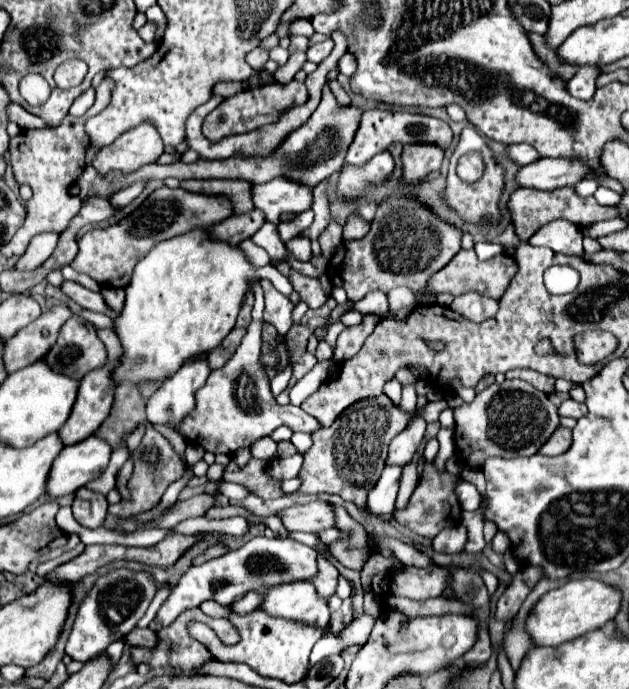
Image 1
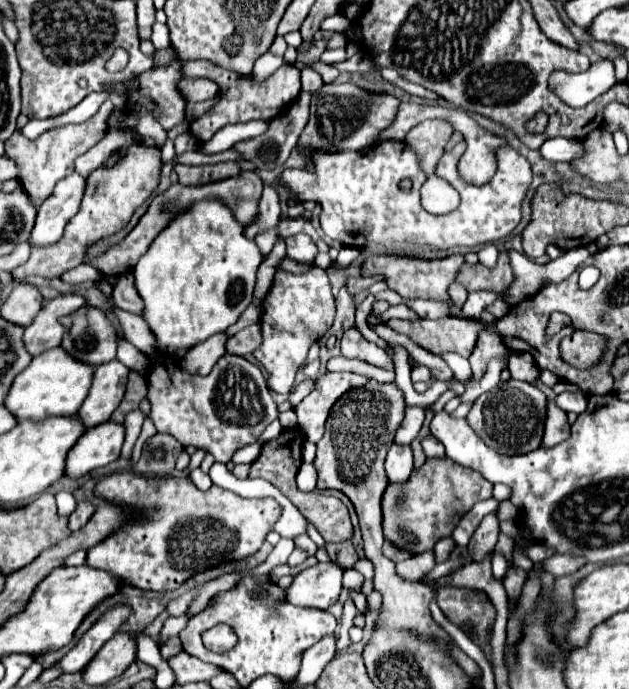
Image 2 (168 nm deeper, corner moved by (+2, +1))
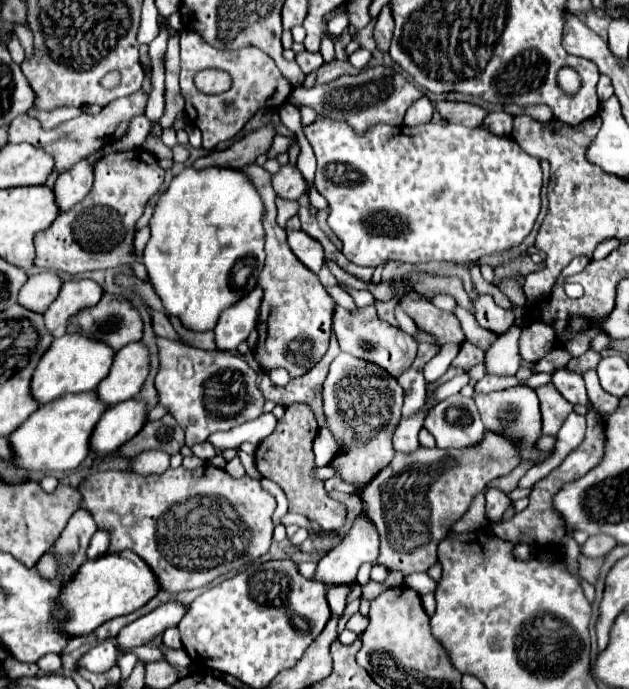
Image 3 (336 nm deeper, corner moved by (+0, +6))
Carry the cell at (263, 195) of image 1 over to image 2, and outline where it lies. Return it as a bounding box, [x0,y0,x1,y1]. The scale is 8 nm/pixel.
[278,141,532,253]

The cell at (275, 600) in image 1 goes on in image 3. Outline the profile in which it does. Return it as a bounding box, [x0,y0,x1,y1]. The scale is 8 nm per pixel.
[312,512,380,586]

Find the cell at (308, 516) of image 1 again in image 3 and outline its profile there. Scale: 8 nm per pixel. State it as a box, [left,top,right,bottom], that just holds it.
[78,464,276,594]

